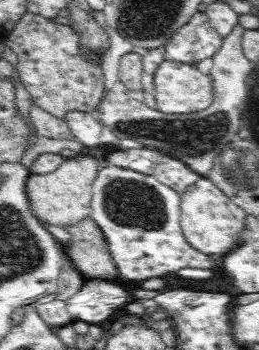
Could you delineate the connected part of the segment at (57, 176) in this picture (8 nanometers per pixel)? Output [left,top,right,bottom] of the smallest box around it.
[26,153,103,227]

